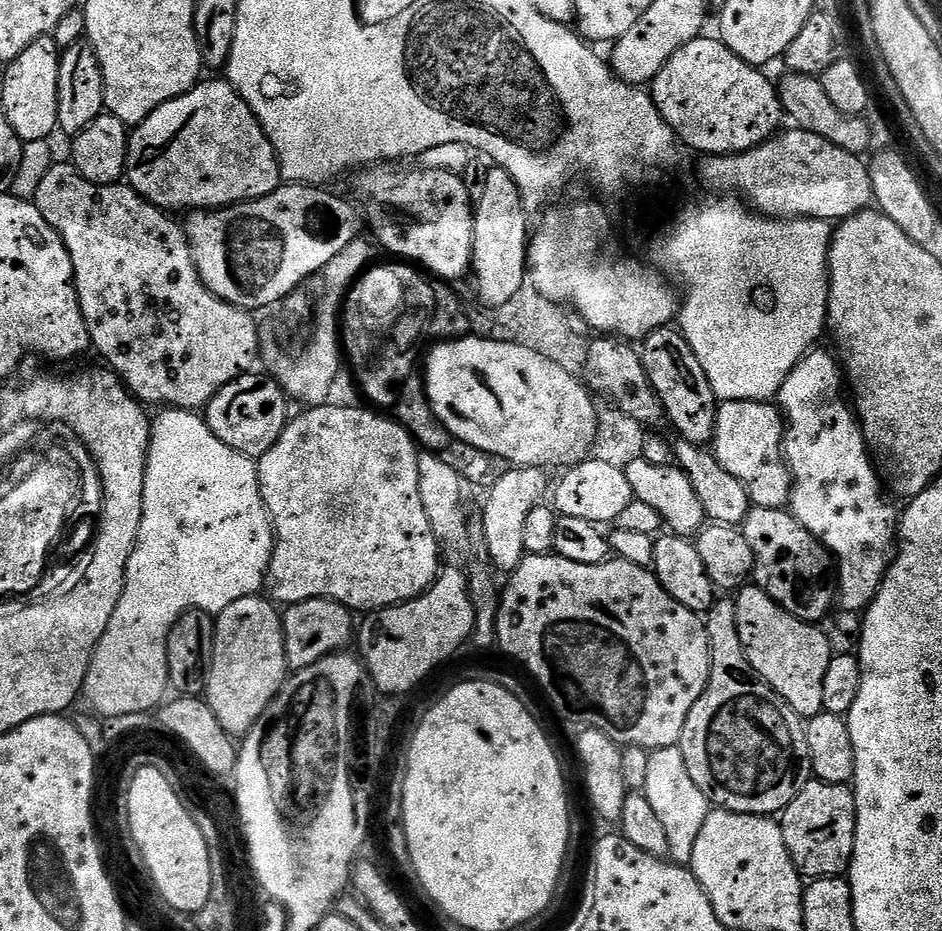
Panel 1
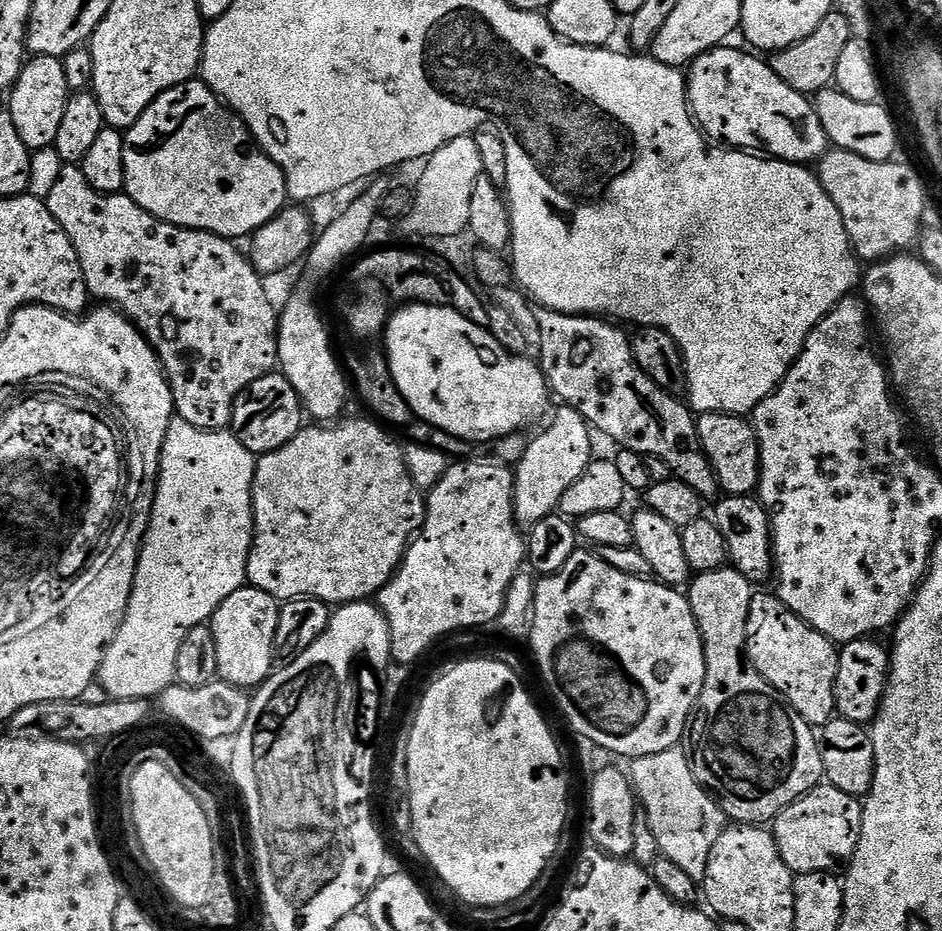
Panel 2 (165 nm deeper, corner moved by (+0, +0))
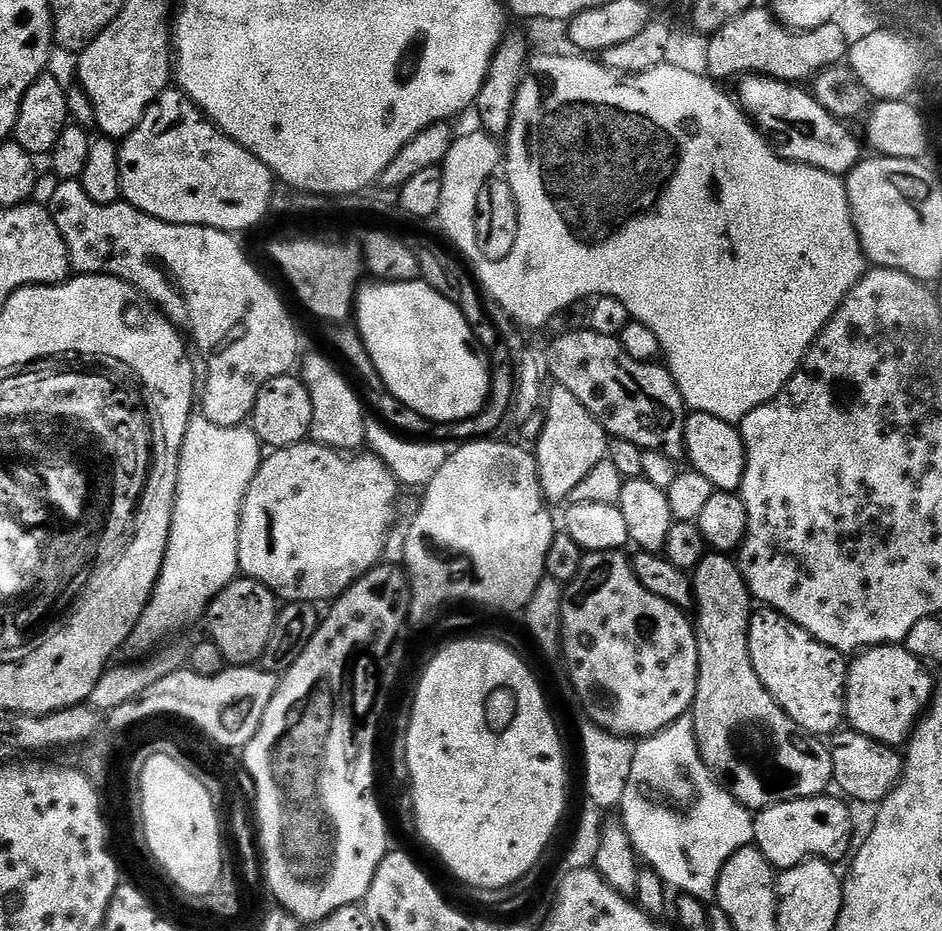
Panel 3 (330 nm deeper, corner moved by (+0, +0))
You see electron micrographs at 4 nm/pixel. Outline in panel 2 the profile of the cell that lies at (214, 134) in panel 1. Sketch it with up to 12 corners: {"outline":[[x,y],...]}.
{"outline":[[200,78],[124,132],[124,192],[233,242],[290,200]]}

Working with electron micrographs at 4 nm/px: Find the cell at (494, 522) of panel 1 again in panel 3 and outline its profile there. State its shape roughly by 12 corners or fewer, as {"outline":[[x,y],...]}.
{"outline":[[559,386],[534,455],[544,499],[563,505],[610,437]]}

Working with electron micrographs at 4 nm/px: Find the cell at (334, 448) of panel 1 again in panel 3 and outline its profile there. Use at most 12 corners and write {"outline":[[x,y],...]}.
{"outline":[[267,454],[241,573],[331,602],[385,559],[402,492],[371,454]]}

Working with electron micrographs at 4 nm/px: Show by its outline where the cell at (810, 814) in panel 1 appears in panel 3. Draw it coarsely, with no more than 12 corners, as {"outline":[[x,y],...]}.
{"outline":[[839,795],[755,813],[754,844],[773,869],[837,862],[853,847]]}

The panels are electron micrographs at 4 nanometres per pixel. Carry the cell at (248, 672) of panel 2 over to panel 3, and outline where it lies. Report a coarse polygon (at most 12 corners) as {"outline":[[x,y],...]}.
{"outline":[[239,579],[211,597],[207,635],[229,665],[264,655],[278,597]]}

